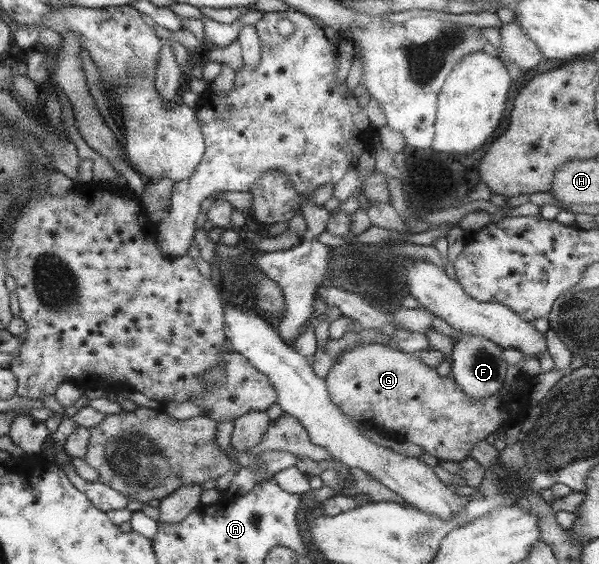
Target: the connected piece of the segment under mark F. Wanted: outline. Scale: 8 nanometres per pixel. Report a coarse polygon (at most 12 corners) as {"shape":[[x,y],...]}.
{"shape":[[453,338],[450,375],[475,400],[503,388],[501,346]]}

